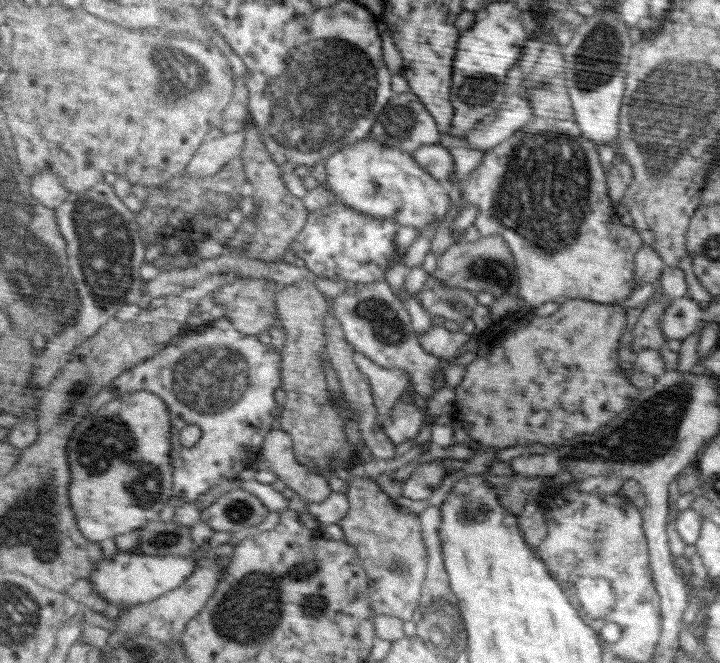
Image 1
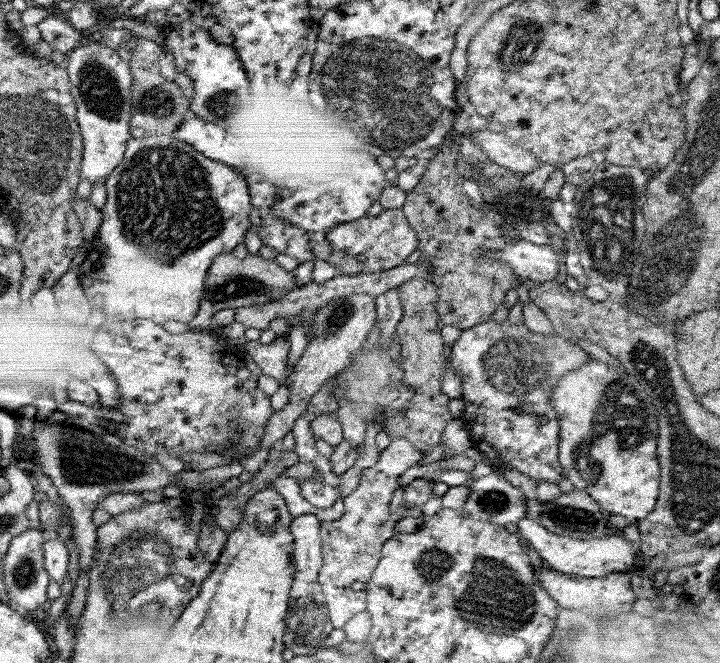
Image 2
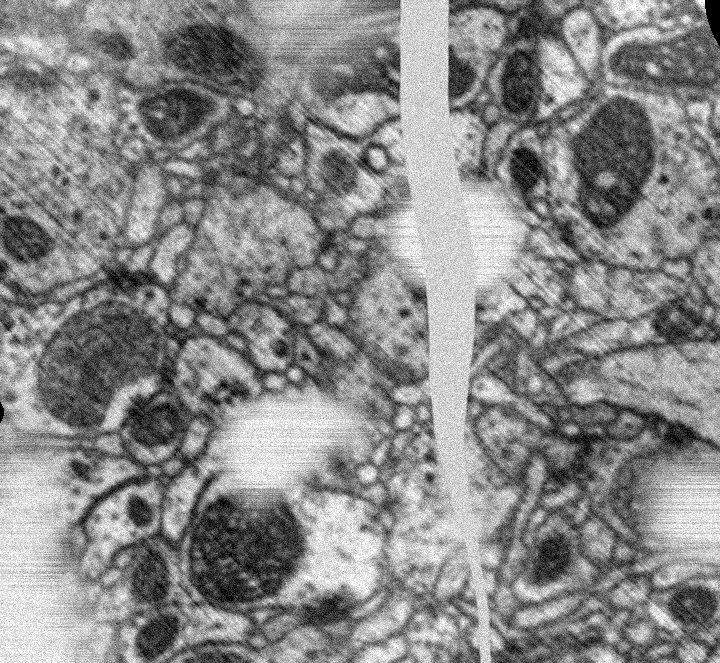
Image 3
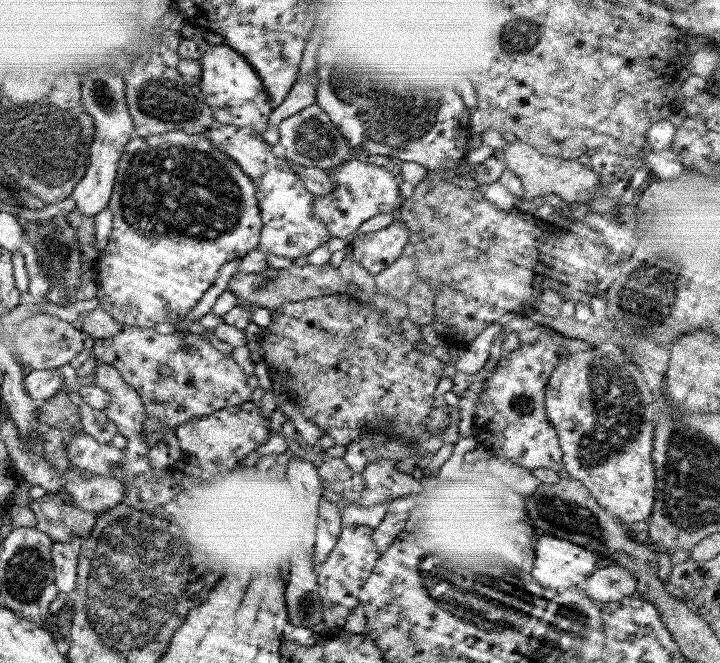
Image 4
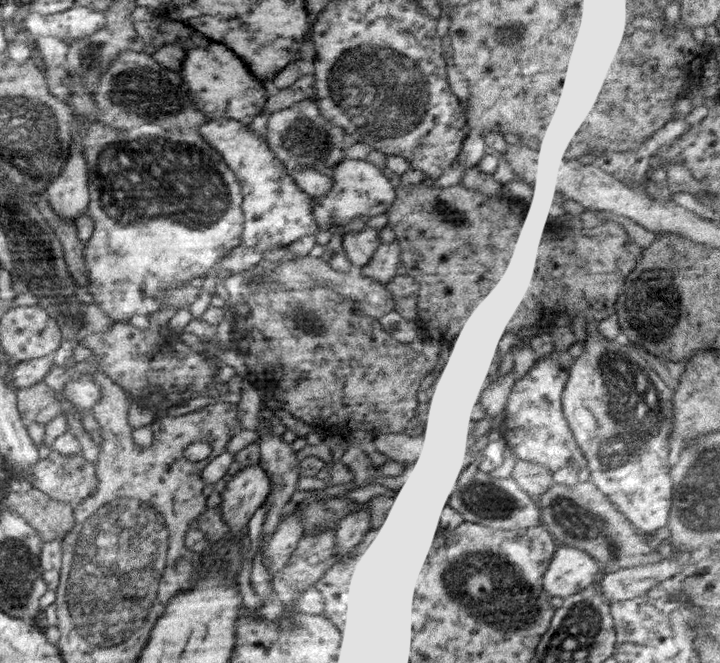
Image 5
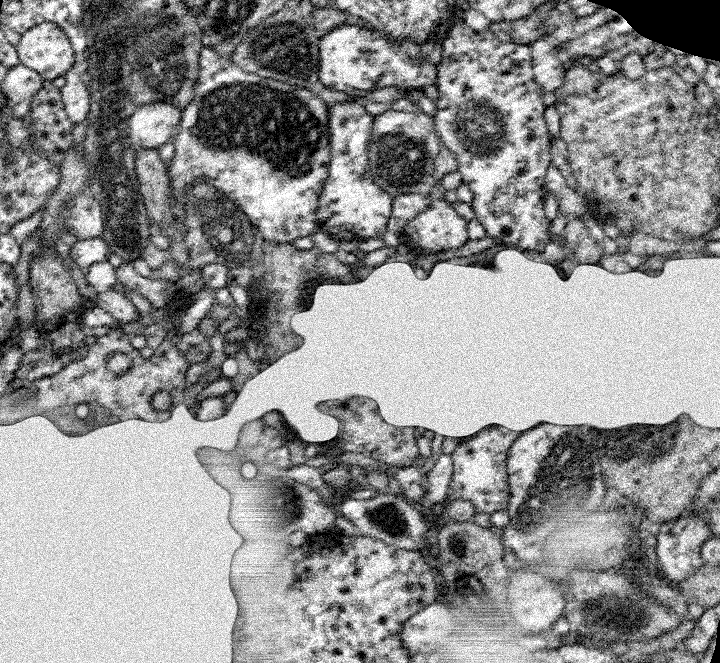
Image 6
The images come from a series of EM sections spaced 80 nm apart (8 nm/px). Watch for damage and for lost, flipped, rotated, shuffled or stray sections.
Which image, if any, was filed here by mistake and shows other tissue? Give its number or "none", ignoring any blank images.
none

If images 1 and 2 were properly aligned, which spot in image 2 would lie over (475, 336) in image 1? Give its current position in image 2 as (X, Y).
(245, 347)

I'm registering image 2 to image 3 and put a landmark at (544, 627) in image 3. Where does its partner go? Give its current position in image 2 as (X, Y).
(33, 439)

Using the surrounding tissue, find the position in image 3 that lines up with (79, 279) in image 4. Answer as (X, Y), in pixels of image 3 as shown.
(351, 619)

